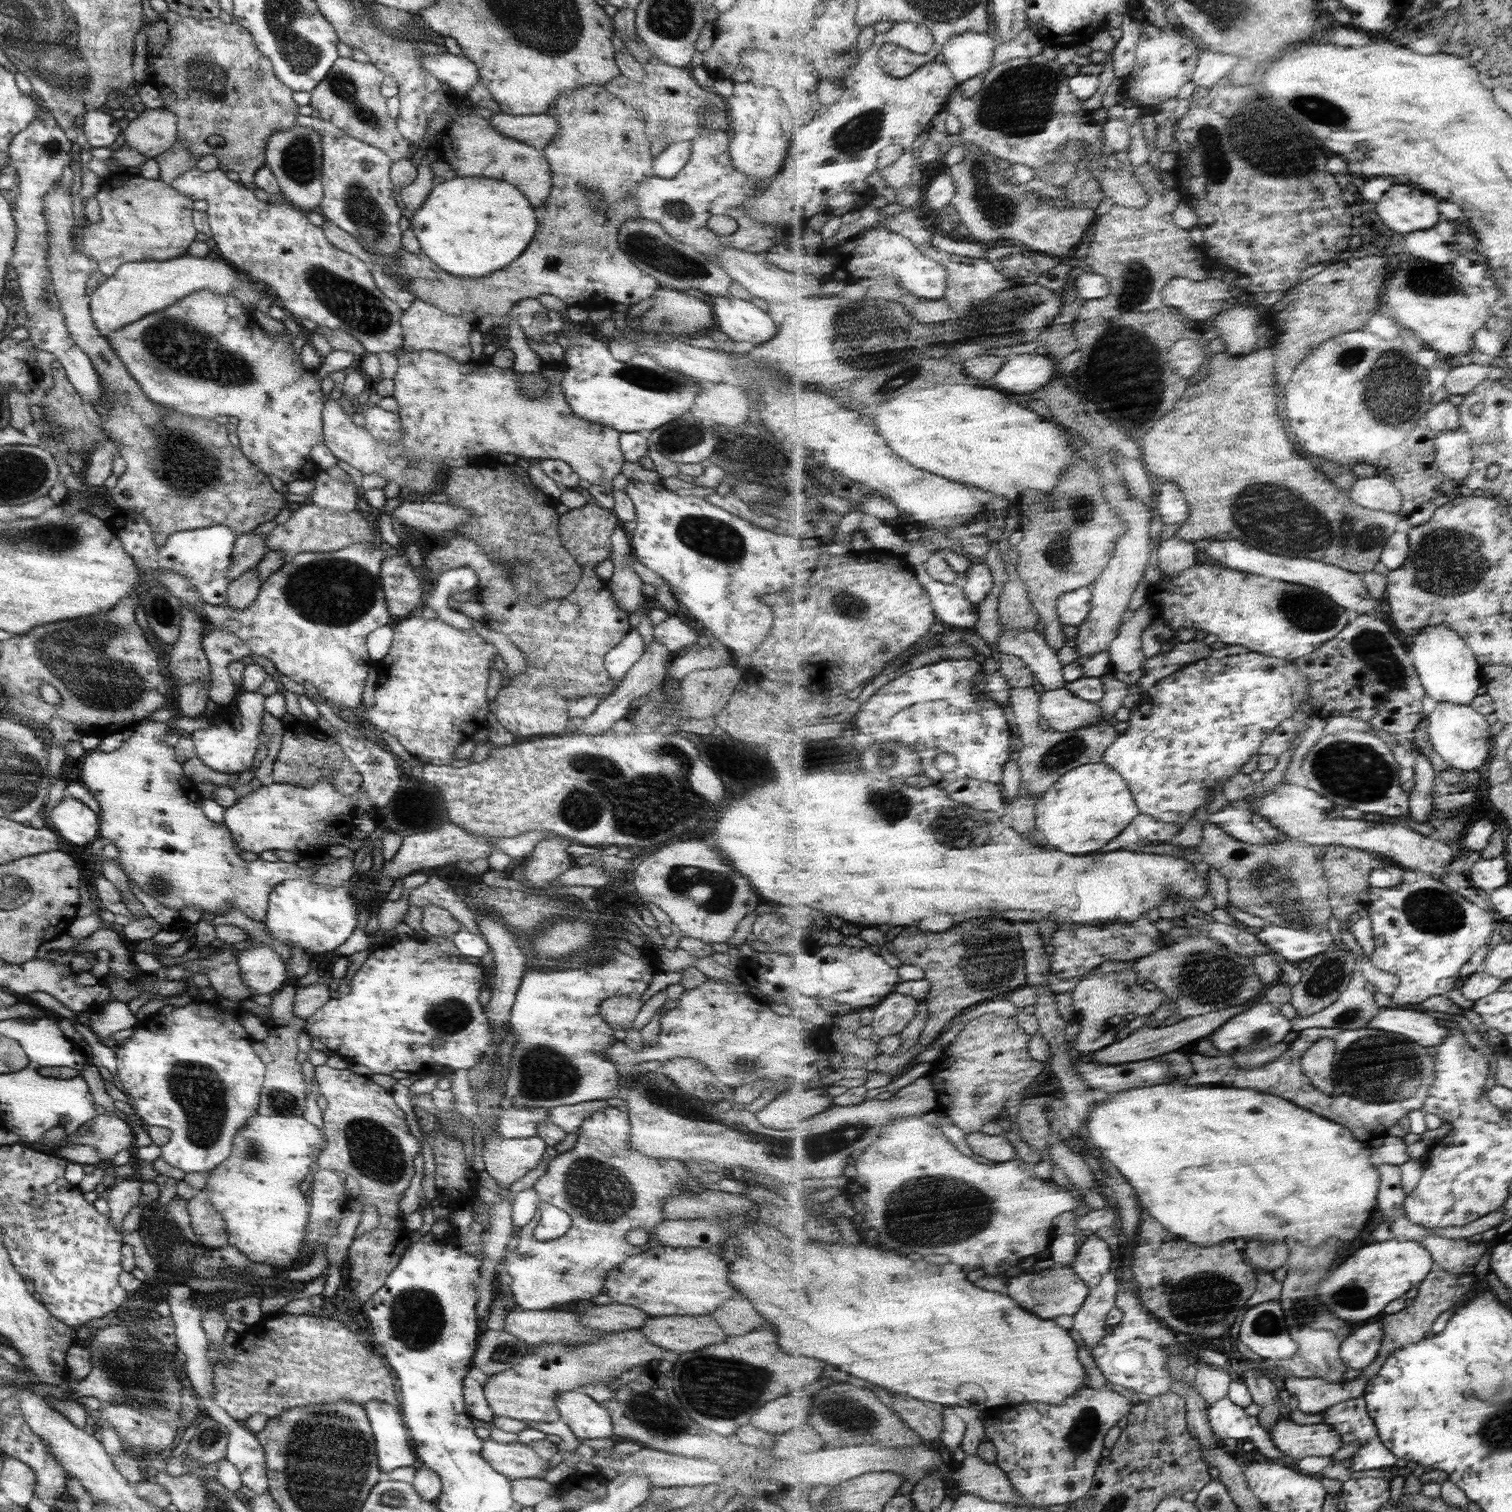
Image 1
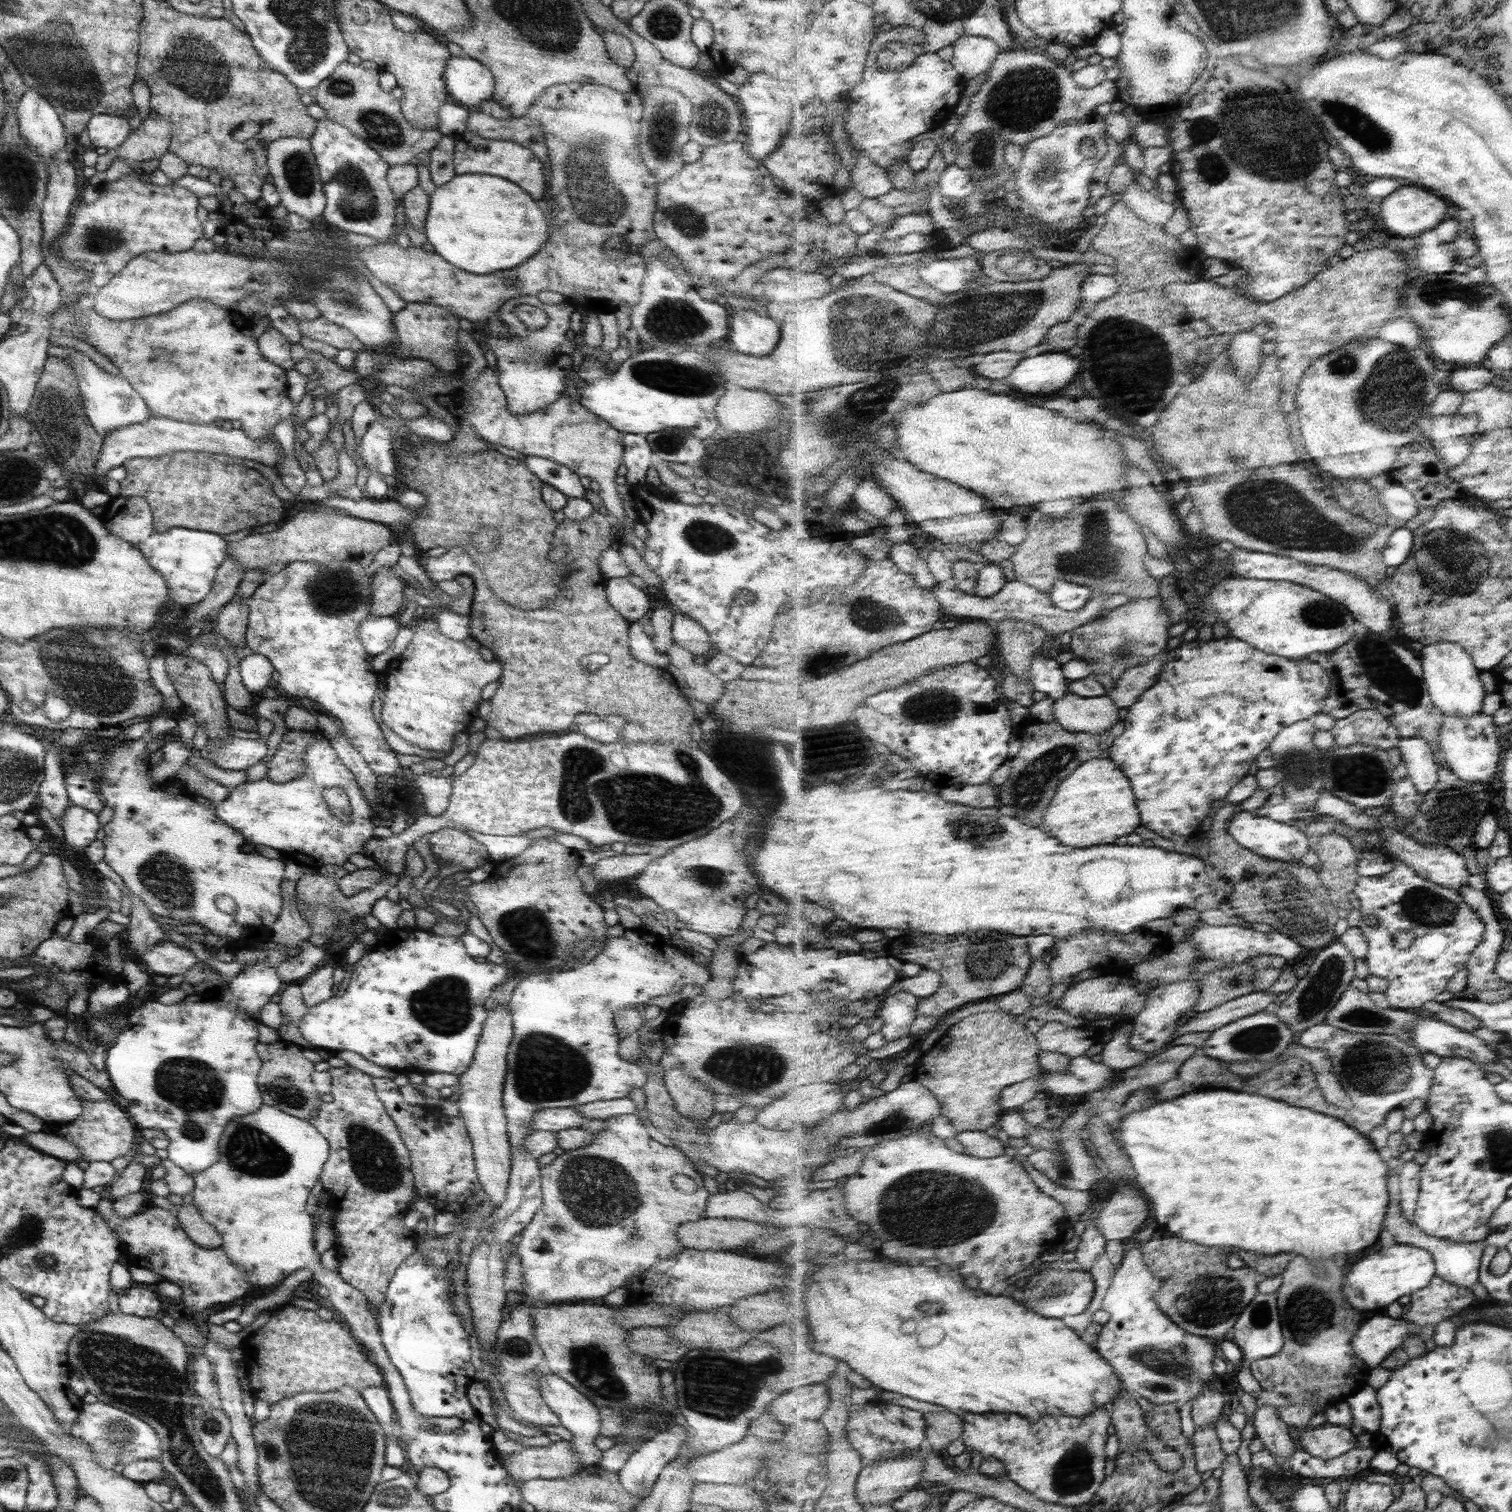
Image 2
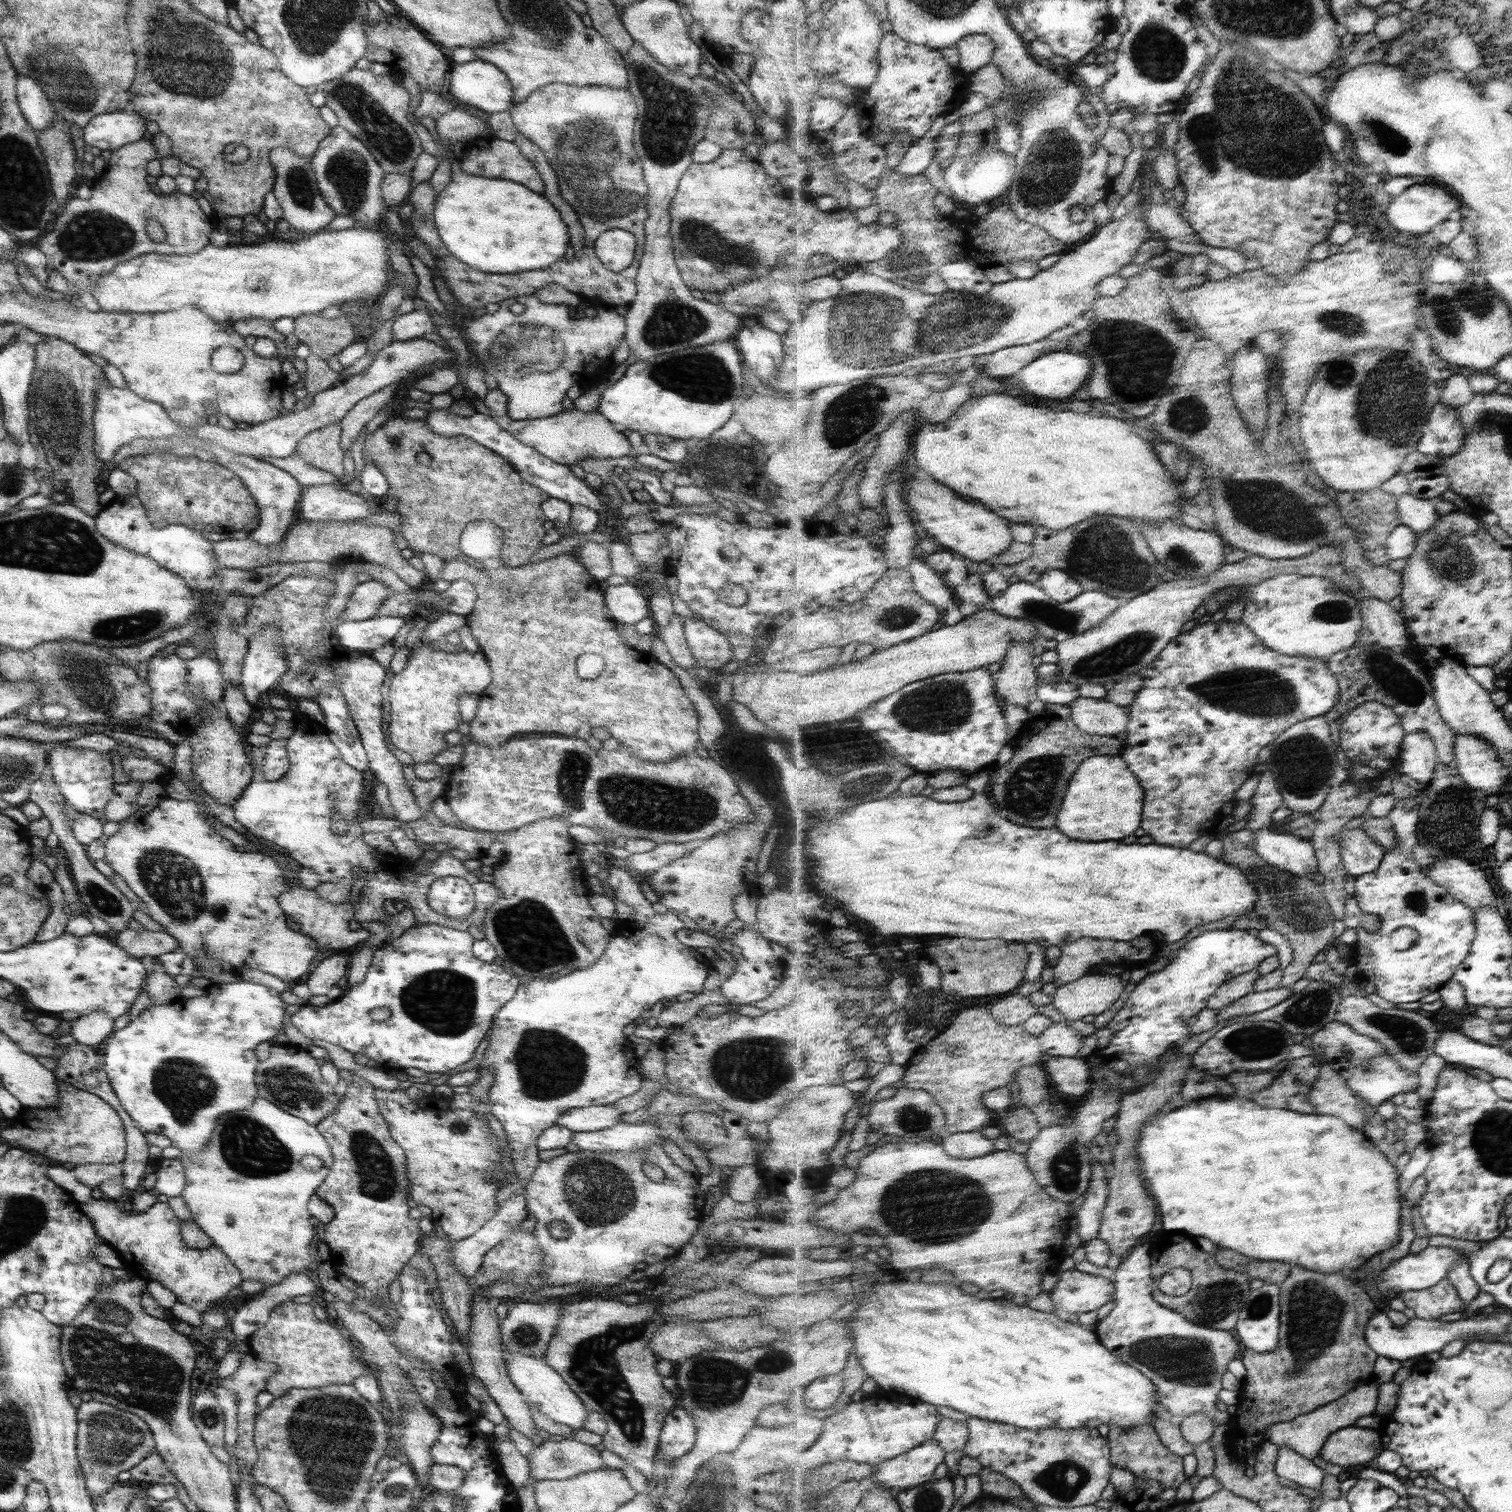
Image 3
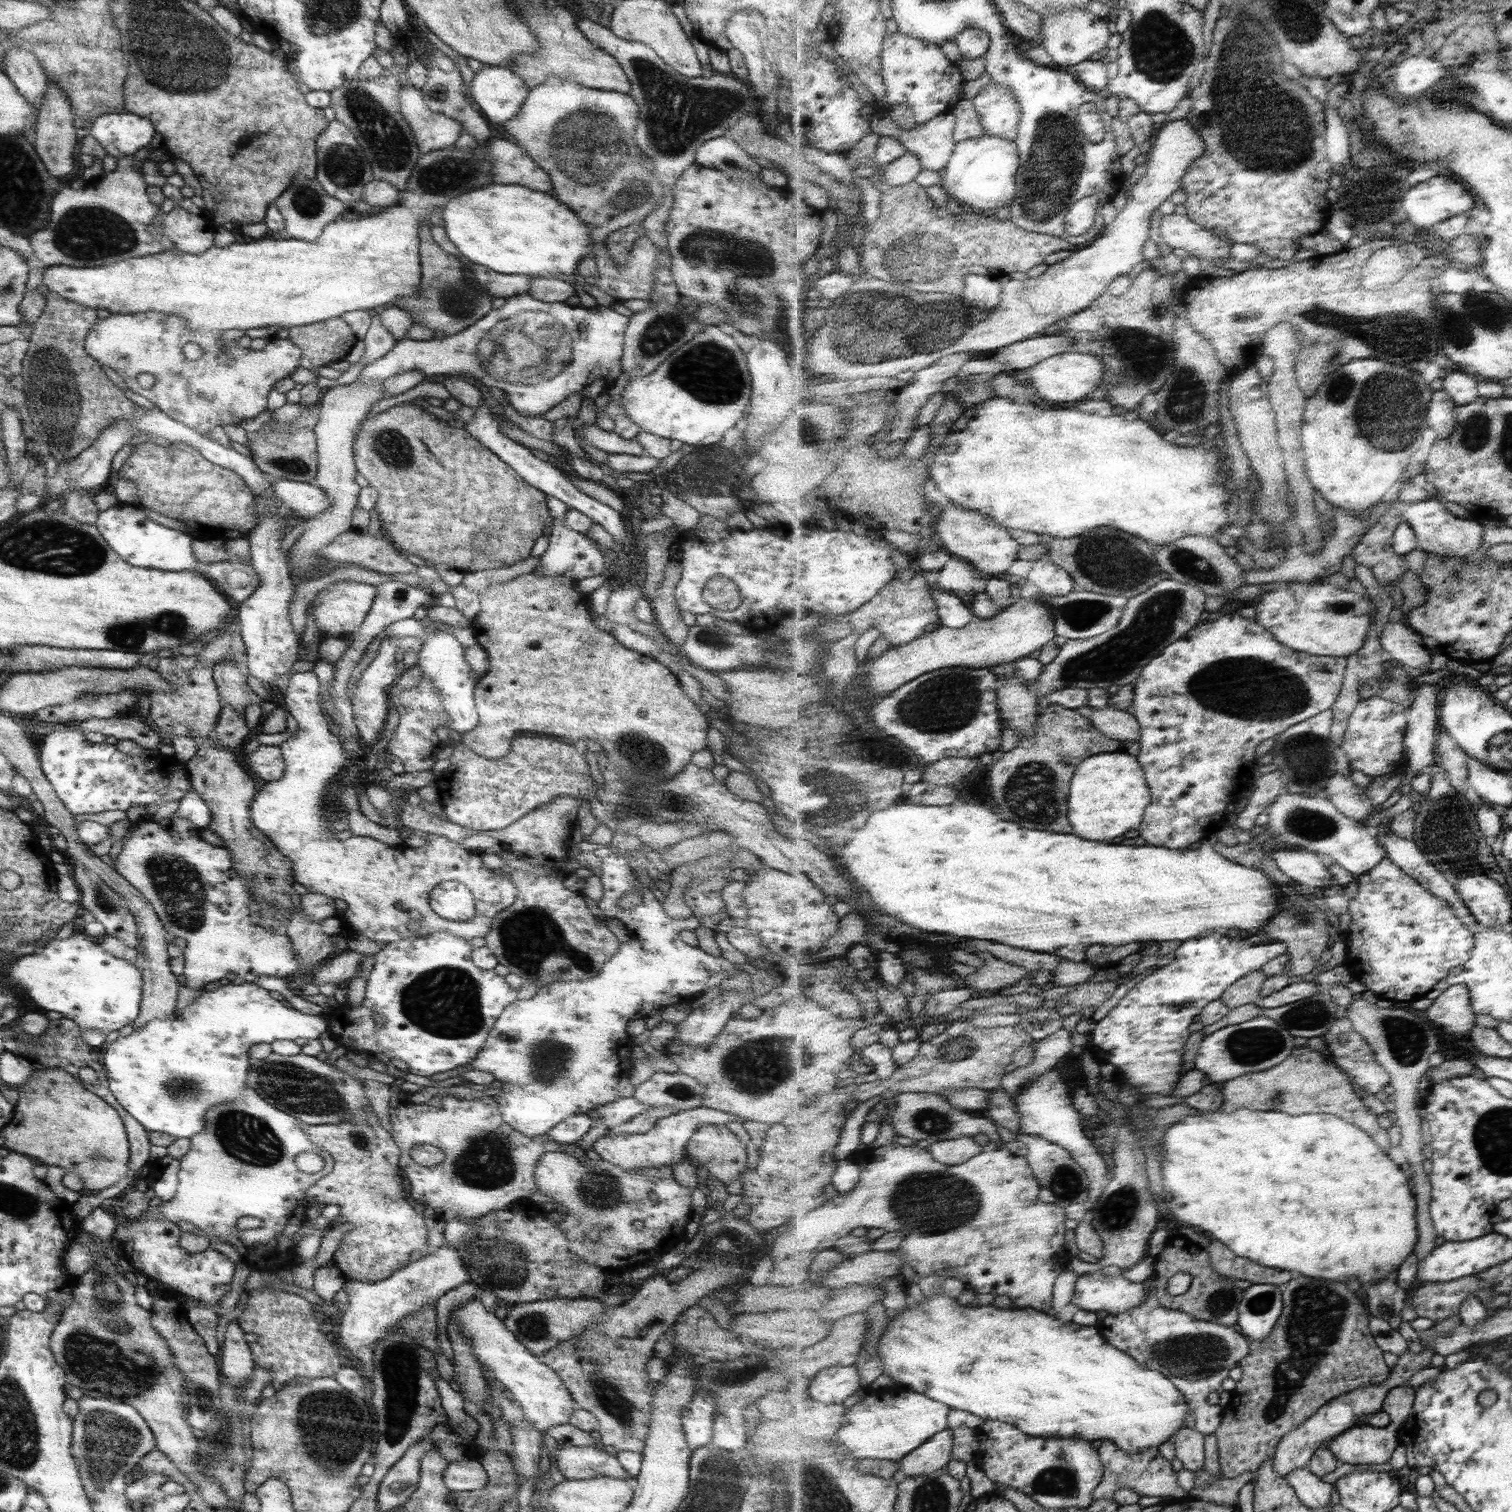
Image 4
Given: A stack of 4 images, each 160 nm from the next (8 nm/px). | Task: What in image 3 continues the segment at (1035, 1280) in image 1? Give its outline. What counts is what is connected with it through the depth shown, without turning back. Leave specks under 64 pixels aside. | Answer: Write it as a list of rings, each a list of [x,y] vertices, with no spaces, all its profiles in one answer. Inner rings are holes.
[[[1079,1270],[1059,1273],[1059,1280],[1048,1292],[1053,1304],[1067,1313],[1104,1312],[1116,1296],[1116,1284],[1100,1275]]]

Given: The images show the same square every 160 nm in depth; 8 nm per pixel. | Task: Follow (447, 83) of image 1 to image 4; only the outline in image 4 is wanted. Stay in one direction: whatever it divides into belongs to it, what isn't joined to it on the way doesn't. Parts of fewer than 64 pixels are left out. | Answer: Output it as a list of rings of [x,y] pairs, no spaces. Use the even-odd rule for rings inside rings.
[[[484,65],[474,72],[465,94],[487,121],[503,126],[517,114],[528,90],[511,69]]]

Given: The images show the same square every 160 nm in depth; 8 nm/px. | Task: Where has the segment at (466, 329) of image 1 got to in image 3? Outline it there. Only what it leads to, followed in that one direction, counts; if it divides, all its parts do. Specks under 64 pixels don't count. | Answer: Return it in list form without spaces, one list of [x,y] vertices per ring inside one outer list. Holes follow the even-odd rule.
[[[416,299],[416,306],[413,311],[393,318],[391,323],[391,338],[393,341],[403,342],[421,339],[425,332],[437,332],[437,326],[430,320],[423,302],[421,299]]]

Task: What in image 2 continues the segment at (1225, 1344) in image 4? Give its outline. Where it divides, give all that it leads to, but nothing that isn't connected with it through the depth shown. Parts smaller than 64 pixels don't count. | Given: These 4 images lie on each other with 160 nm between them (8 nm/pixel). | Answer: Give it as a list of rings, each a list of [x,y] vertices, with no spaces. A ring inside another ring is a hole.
[[[1135,1245],[1130,1248],[1117,1269],[1113,1284],[1105,1295],[1102,1309],[1110,1312],[1111,1318],[1102,1326],[1102,1331],[1098,1334],[1096,1349],[1119,1373],[1126,1390],[1139,1393],[1155,1405],[1174,1404],[1177,1408],[1181,1408],[1189,1402],[1193,1403],[1193,1400],[1208,1388],[1209,1382],[1217,1380],[1217,1374],[1213,1370],[1213,1358],[1217,1356],[1219,1342],[1187,1332],[1177,1324],[1177,1321],[1161,1310],[1155,1295],[1163,1285],[1164,1280],[1158,1277],[1149,1265],[1146,1265],[1141,1247]]]

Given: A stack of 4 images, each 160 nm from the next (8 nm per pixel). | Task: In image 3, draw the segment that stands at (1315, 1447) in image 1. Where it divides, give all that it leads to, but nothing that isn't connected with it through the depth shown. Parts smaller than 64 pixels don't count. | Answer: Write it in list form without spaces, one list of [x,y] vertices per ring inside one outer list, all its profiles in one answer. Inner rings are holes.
[[[1356,1425],[1336,1430],[1321,1449],[1321,1457],[1329,1463],[1340,1466],[1357,1466],[1376,1460],[1380,1454],[1367,1454],[1367,1442],[1357,1442],[1357,1438],[1379,1438],[1381,1432],[1376,1429],[1357,1427]]]

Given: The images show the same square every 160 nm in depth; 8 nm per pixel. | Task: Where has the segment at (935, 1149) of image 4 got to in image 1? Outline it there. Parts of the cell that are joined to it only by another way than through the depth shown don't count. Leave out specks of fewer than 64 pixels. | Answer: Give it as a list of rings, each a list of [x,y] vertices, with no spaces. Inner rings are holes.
[[[981,1131],[972,1132],[968,1133],[968,1143],[975,1155],[991,1161],[1003,1162],[1018,1158],[1016,1148],[1006,1137],[991,1136]]]

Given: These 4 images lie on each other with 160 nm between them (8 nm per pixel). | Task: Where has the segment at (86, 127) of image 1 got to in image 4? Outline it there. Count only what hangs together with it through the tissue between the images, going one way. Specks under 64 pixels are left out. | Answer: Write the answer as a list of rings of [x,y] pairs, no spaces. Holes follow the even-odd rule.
[[[125,112],[102,115],[91,123],[88,135],[116,159],[133,156],[149,144],[154,134],[149,120]]]

